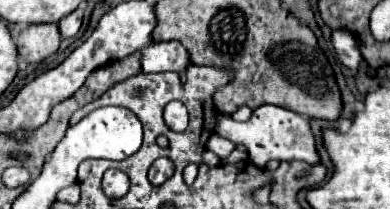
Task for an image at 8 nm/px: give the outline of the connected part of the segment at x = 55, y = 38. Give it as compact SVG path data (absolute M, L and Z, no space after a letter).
M33 24L21 30L17 38L17 52L27 64L39 64L57 52L59 42L61 36L55 24Z

